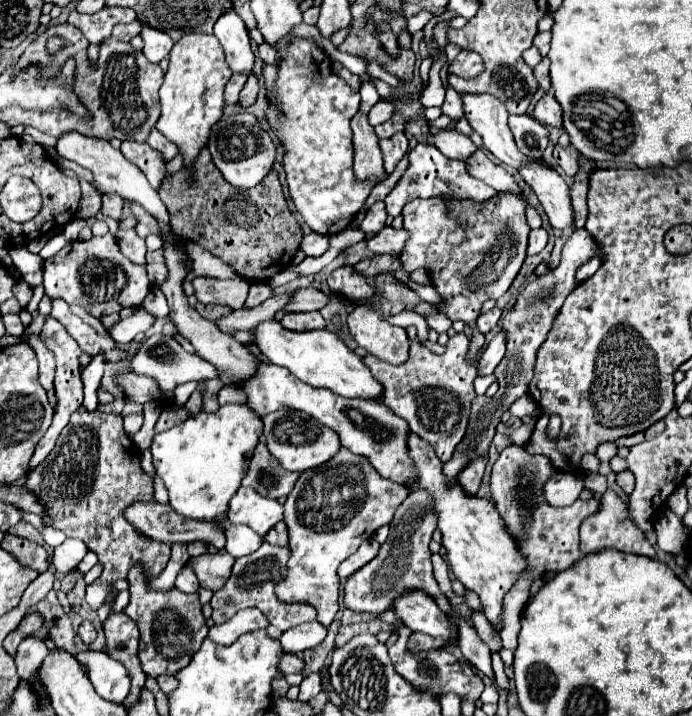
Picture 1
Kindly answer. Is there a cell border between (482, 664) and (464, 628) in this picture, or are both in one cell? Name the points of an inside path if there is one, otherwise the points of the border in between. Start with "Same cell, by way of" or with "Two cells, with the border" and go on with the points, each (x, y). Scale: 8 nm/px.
Same cell, by way of (476, 645)

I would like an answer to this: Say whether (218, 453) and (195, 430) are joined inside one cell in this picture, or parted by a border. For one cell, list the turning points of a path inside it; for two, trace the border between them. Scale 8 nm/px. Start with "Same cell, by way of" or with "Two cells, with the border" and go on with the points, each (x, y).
Same cell, by way of (205, 444)

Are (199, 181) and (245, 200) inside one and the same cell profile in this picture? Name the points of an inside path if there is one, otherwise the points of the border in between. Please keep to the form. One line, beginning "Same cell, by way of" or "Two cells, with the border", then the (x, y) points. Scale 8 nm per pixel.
Same cell, by way of (220, 197)

